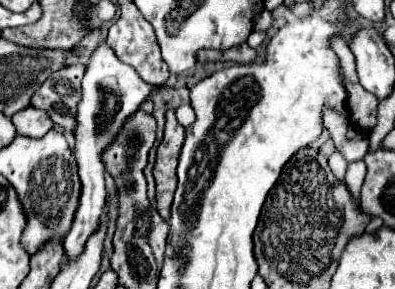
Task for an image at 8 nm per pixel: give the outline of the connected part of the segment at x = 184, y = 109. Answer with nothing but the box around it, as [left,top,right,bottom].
[176,105,196,127]

